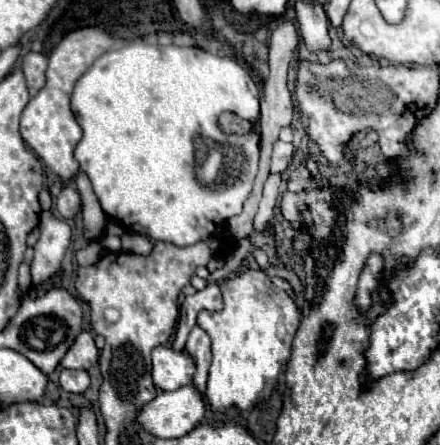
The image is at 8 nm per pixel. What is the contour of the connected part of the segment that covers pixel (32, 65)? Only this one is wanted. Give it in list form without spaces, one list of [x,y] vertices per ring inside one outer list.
[[[29,51],[23,57],[23,73],[27,79],[27,89],[31,97],[39,93],[39,89],[45,85],[45,69],[47,69],[47,55]]]

